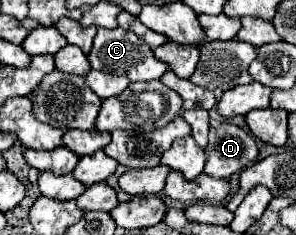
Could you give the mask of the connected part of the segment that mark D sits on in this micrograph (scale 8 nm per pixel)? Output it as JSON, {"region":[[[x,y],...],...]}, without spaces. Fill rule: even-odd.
{"region":[[[221,123],[219,127],[211,129],[205,155],[205,173],[229,179],[233,173],[243,171],[257,161],[257,145],[241,127],[233,123]]]}

